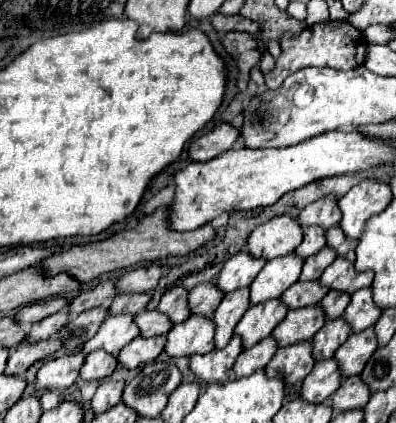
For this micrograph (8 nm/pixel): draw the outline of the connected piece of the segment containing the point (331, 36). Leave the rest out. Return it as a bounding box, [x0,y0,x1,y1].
[265,20,367,90]

